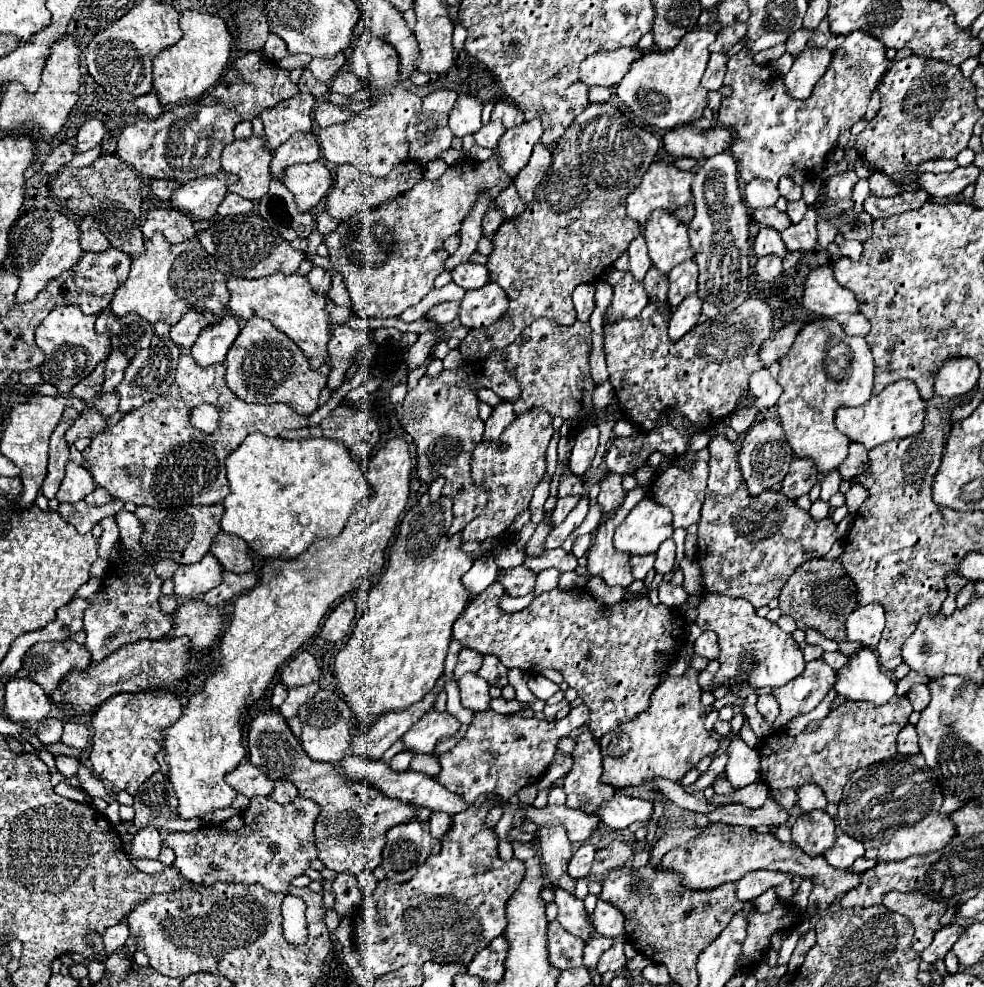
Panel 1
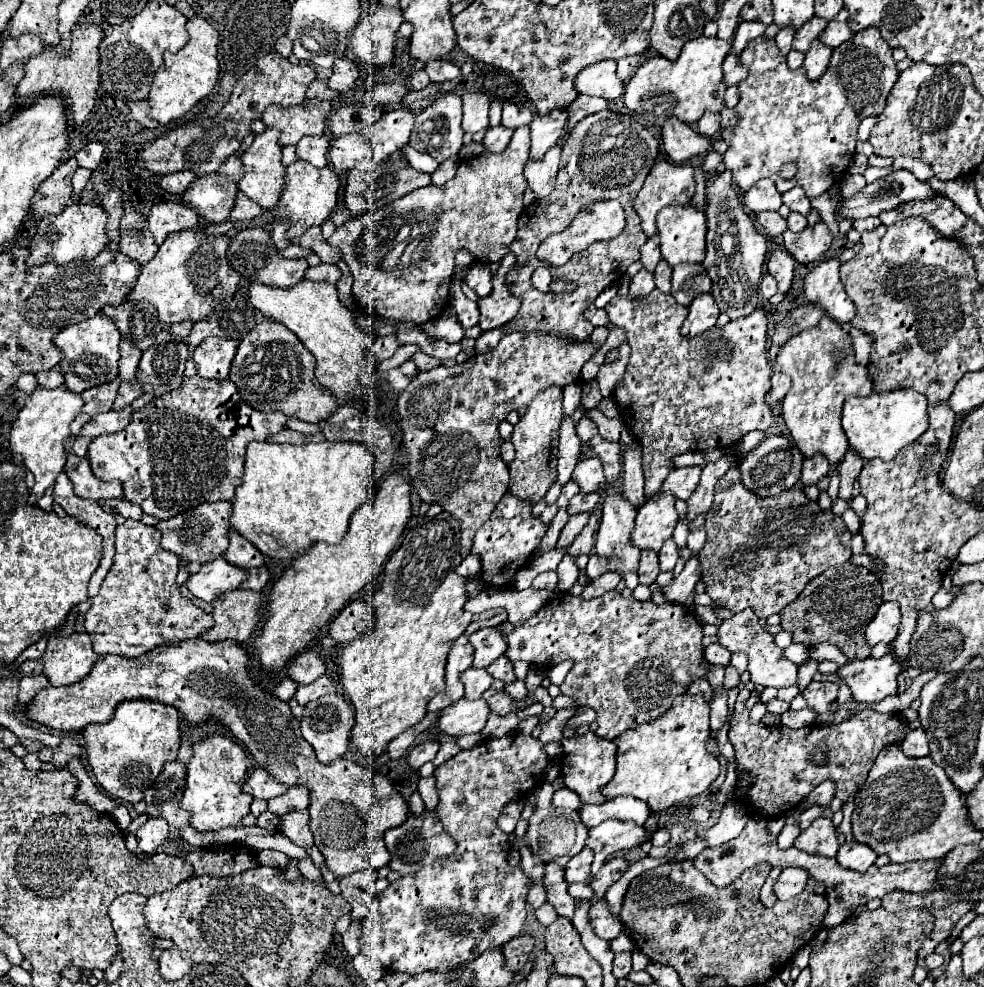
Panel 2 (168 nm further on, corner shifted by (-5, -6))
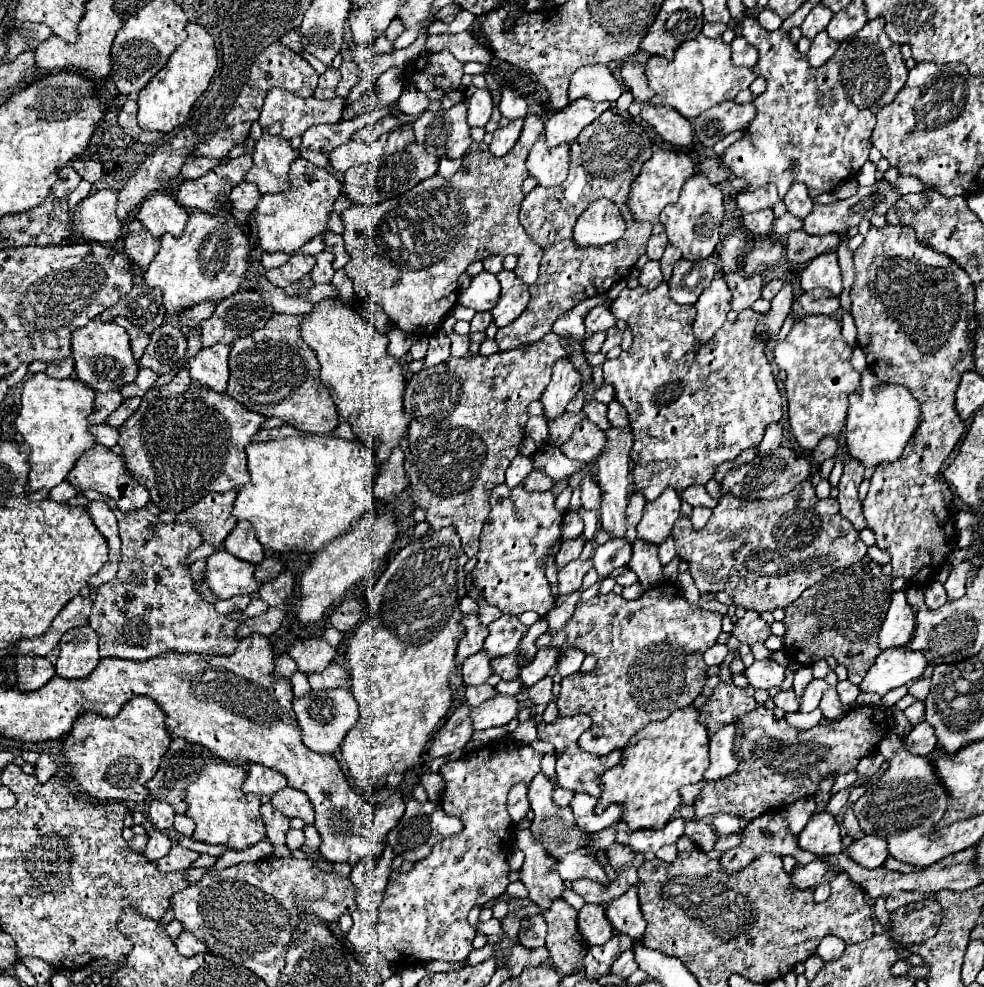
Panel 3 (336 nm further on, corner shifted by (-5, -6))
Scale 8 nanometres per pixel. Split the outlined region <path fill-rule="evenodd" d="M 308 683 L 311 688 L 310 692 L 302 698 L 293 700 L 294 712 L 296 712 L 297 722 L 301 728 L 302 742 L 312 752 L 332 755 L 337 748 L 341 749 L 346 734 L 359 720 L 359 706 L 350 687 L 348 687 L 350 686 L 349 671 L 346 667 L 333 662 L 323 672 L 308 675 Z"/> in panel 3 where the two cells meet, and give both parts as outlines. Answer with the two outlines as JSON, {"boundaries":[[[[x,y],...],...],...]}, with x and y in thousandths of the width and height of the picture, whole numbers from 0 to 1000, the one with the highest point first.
{"boundaries":[[[[336,672],[328,681],[313,684],[314,697],[328,700],[356,695],[355,680],[343,672]]],[[[356,696],[328,700],[317,700],[298,709],[299,721],[306,738],[307,752],[314,760],[322,764],[339,764],[354,744],[354,741],[365,729],[365,715]]]]}

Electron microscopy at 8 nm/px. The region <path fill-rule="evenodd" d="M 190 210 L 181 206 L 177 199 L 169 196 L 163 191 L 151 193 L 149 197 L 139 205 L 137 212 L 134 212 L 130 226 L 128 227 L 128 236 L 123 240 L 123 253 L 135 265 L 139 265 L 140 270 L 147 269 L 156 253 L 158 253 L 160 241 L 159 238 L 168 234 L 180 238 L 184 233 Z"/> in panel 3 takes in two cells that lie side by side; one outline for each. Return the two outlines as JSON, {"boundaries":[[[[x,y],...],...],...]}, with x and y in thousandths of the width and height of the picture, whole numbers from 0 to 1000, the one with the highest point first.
{"boundaries":[[[[166,194],[153,196],[141,208],[135,221],[144,225],[159,242],[167,237],[183,241],[187,236],[193,213]]],[[[132,223],[130,239],[125,243],[125,256],[137,268],[141,268],[142,274],[149,273],[159,256],[161,256],[163,244],[150,235],[148,229],[139,223]]]]}

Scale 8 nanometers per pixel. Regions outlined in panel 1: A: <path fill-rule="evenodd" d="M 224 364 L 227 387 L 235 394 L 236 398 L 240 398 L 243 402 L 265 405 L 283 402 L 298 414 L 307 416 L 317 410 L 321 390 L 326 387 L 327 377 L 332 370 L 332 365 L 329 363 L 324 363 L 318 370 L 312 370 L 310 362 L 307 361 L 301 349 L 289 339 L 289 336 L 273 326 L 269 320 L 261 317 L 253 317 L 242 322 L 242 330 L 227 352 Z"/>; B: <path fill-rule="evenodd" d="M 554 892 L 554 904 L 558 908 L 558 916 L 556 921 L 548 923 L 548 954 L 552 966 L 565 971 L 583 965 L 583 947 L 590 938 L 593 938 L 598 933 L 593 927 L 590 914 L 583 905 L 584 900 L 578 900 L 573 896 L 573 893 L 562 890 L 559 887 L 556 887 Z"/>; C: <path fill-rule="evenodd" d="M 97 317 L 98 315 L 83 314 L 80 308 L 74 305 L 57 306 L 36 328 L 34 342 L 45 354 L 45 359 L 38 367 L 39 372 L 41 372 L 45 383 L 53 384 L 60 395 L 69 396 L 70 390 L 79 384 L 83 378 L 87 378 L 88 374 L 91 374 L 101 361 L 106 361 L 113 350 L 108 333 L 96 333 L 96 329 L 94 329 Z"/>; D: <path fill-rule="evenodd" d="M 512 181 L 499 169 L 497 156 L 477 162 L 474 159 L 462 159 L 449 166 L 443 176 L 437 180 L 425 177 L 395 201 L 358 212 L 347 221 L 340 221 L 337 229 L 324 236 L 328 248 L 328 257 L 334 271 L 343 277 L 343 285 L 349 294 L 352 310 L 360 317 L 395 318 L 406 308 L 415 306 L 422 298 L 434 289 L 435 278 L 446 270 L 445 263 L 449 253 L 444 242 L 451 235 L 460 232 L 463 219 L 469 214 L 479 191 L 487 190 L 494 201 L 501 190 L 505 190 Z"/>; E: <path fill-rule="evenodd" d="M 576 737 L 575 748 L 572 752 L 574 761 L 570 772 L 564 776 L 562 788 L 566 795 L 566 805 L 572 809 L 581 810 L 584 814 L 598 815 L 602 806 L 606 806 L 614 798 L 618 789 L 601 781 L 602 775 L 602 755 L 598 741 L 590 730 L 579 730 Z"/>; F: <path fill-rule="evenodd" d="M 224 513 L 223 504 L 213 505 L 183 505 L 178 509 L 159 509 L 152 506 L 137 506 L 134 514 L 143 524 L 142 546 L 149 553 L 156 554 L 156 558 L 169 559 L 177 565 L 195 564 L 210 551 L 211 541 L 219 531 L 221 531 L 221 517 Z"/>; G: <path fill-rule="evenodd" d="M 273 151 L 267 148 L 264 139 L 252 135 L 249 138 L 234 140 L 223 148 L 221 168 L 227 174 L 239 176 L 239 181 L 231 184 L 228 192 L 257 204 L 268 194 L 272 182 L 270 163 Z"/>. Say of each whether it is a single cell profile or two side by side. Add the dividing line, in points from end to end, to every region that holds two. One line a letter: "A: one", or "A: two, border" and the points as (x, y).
A: one
B: two, border (556, 921), (574, 936), (579, 937), (584, 943)
C: one
D: one
E: one
F: one
G: one

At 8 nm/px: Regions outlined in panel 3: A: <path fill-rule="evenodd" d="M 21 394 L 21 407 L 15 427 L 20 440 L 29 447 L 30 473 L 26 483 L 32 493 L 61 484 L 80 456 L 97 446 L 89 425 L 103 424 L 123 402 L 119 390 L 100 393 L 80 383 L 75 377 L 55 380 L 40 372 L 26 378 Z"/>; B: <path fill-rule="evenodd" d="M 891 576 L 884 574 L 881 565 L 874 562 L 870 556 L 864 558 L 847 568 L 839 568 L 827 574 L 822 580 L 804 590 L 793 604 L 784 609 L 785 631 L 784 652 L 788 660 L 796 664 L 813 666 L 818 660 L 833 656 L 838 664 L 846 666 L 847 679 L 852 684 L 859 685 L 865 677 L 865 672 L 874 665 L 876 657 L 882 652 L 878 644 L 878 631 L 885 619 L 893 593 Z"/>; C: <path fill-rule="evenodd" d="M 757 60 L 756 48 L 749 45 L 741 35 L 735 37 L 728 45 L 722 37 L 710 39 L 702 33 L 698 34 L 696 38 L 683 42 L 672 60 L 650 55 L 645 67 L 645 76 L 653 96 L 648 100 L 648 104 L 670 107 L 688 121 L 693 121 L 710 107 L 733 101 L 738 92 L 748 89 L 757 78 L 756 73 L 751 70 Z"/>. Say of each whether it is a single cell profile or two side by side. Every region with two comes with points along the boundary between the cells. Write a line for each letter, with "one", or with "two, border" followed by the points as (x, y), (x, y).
A: two, border (95, 391), (92, 410), (88, 416), (89, 424)
B: one
C: two, border (729, 44), (731, 63), (750, 69)

